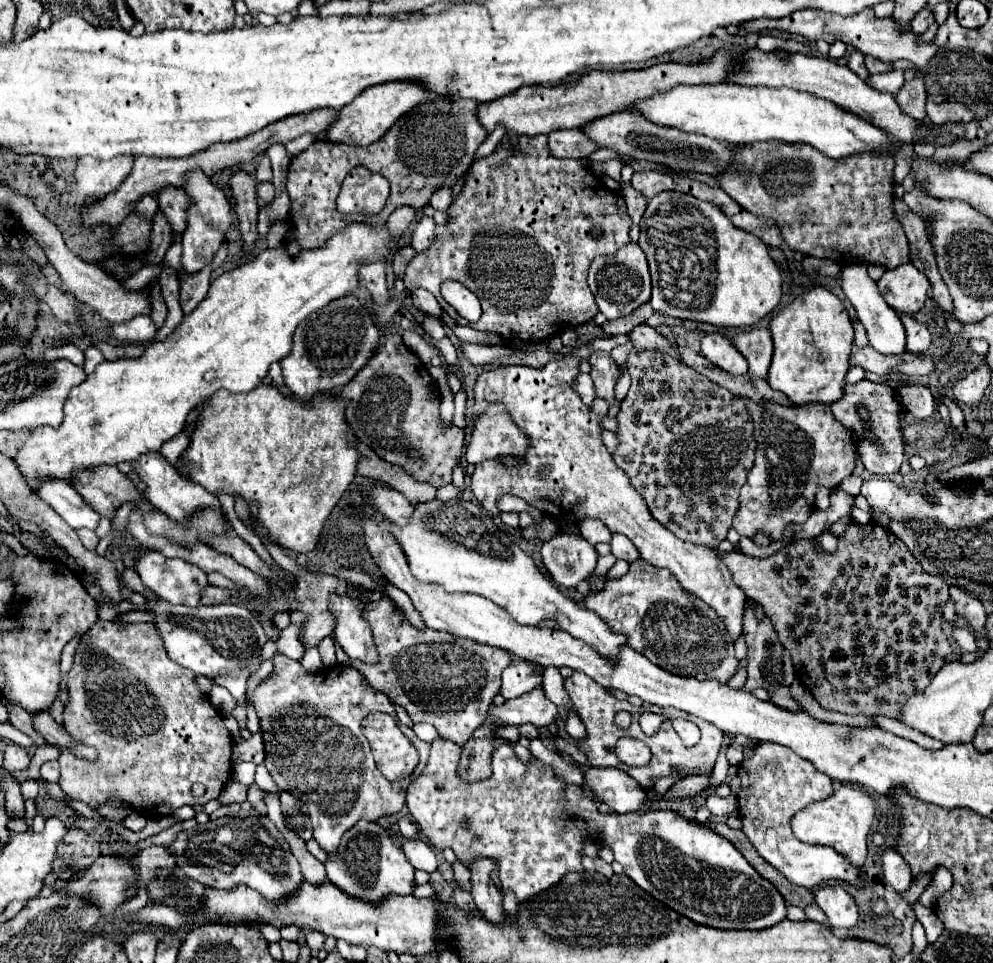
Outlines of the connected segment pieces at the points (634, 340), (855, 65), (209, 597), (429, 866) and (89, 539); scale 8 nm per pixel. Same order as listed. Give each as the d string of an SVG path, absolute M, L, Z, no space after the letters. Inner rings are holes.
M642 323L638 327L632 329L632 333L626 335L628 341L634 345L634 349L652 349L652 351L662 351L662 353L668 353L670 357L676 357L678 361L680 359L680 351L676 345L672 345L664 335L660 335L656 329L652 329L650 325Z
M852 51L850 57L848 57L848 67L858 75L858 77L866 77L868 75L868 69L864 65L864 55L860 51Z
M208 585L202 593L202 605L216 605L216 603L222 603L230 597L230 593L222 587L214 587L214 585Z
M408 839L402 843L402 851L406 853L408 861L412 863L414 869L422 869L422 871L436 871L436 855L434 849L422 841L422 839Z
M78 529L78 537L86 549L96 549L96 545L100 541L96 531L92 531L92 529Z

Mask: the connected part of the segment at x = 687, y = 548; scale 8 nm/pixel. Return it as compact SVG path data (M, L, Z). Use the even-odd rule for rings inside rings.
M564 357L548 363L544 369L526 365L496 365L478 375L472 417L478 417L488 403L504 401L516 425L532 439L532 447L524 455L526 465L520 465L516 471L506 469L496 459L476 465L472 473L474 497L492 515L498 511L496 499L510 493L550 515L552 507L560 507L576 523L584 517L600 519L612 533L626 535L646 563L666 567L686 591L708 603L726 623L730 637L736 641L742 633L742 617L746 607L744 591L732 581L730 571L710 547L680 541L648 513L644 497L632 489L626 473L622 473L622 469L612 461L612 455L602 443L604 427L600 425L600 419L608 415L608 403L596 398L592 407L588 407L570 387L578 377L576 367L578 359Z

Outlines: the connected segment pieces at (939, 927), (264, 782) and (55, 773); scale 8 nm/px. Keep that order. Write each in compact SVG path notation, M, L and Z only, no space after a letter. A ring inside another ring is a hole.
M916 903L916 905L914 905L914 911L916 911L918 921L920 921L920 923L924 925L924 929L926 929L926 937L928 937L928 941L930 941L930 943L934 943L934 941L936 941L936 937L944 931L942 921L938 921L938 917L934 915L934 911L932 911L932 909L926 909L926 907L922 907L920 903Z
M258 765L258 767L256 767L256 779L254 779L254 781L258 783L258 787L260 787L264 793L268 793L268 791L278 793L278 787L276 787L276 783L272 781L272 777L270 777L270 773L268 773L268 769L266 769L264 765Z
M46 761L46 763L40 767L40 777L46 779L46 781L58 781L58 777L60 777L58 761Z

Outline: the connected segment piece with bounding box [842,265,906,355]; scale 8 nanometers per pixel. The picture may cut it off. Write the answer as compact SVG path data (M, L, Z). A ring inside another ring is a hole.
M848 265L842 271L842 289L850 303L854 305L860 323L866 327L866 335L870 345L885 355L902 355L906 351L906 332L898 313L882 299L878 293L876 281L872 281L866 273L866 265Z

